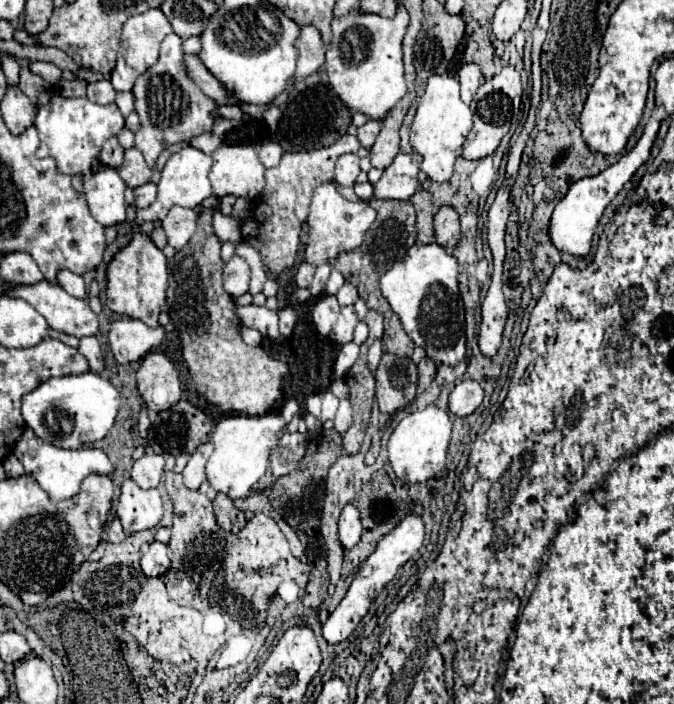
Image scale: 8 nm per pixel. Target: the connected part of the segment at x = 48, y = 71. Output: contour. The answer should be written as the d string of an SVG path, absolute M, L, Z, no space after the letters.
M30 62L28 64L28 70L34 72L34 74L38 74L38 76L42 76L44 80L50 80L52 84L58 82L60 80L60 74L62 74L60 68L54 66L54 64L50 64L50 62Z

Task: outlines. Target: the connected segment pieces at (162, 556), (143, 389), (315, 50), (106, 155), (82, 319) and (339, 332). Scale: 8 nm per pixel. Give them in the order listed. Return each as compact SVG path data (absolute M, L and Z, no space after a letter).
M152 542L146 552L142 554L142 572L146 576L162 576L170 568L168 560L168 546L162 542Z
M150 352L136 372L138 392L148 410L162 412L172 408L180 396L180 380L174 364L162 352Z
M302 26L300 36L296 40L296 46L300 50L298 56L298 68L296 68L296 78L306 78L308 74L320 70L320 66L324 64L324 40L320 30L316 30L314 26Z
M112 136L100 150L98 154L98 162L102 164L108 164L108 166L114 166L114 168L120 168L122 162L124 162L124 148L120 146L118 142L118 136Z
M42 280L42 282L32 284L32 286L16 286L16 288L10 290L8 296L24 298L28 304L32 304L46 318L48 326L58 330L58 332L64 332L64 334L70 334L70 336L76 336L76 338L98 334L98 326L100 326L98 314L94 314L94 310L88 306L86 300L80 300L80 298L66 294L62 290L62 286L58 286L58 284L50 284L50 282Z
M344 306L340 310L340 316L338 316L338 322L334 326L334 340L338 344L346 344L346 342L352 342L352 332L354 332L354 326L358 322L358 316L354 312L354 306Z

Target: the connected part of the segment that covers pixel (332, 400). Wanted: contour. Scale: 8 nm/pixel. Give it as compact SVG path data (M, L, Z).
M326 392L322 396L322 414L320 414L320 418L322 420L334 420L336 410L338 410L338 398L332 392Z

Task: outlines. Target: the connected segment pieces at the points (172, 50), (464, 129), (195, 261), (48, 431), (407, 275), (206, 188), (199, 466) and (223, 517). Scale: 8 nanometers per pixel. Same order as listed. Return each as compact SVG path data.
M172 32L164 38L160 46L158 62L152 68L148 68L132 88L132 94L136 98L134 108L142 120L142 128L136 132L136 148L144 154L144 160L152 170L156 170L156 160L166 146L210 132L214 124L212 110L216 108L216 102L212 102L212 98L208 98L192 82L192 78L188 78L182 58L182 38Z
M434 74L428 78L424 96L420 98L412 128L410 128L410 144L414 152L422 154L422 172L434 182L446 182L452 176L454 160L462 154L462 144L468 132L472 130L472 112L468 104L460 98L460 86L454 76Z
M200 214L198 216L198 230L190 238L190 242L176 252L176 256L168 264L168 312L172 316L172 322L176 324L182 340L182 356L188 364L190 378L196 386L196 390L214 406L218 406L222 412L244 412L262 416L266 414L274 402L282 396L282 380L288 372L288 366L284 362L278 362L270 358L262 346L248 346L240 336L240 320L236 316L234 300L228 292L222 288L222 258L220 258L220 246L222 242L214 234L212 228L212 214Z
M96 372L78 376L48 378L22 398L22 418L34 434L64 450L76 450L84 444L94 444L108 436L120 410L120 392L114 384Z
M416 242L402 260L398 260L382 278L380 288L384 298L390 302L392 310L400 316L406 334L414 340L416 346L422 346L426 354L442 364L456 366L466 356L466 322L464 322L464 302L458 290L458 260L446 252L440 244L420 244Z
M192 146L188 148L182 148L180 152L172 154L168 158L168 162L164 164L162 172L160 172L160 182L158 182L158 198L152 206L148 208L142 208L142 210L136 210L136 220L134 222L124 222L120 228L118 228L118 236L126 236L130 232L134 232L142 222L150 220L150 222L156 222L156 220L164 220L168 210L172 206L184 206L184 208L194 208L198 204L202 204L202 200L206 200L208 196L212 196L212 186L210 186L210 180L208 180L208 172L212 168L212 158L208 154L204 154L202 150L196 150Z
M206 442L206 444L200 444L200 446L196 448L196 452L190 456L190 460L188 460L188 464L186 464L184 472L182 472L186 488L198 490L200 484L206 480L204 468L206 468L206 460L208 460L210 454L212 454L212 444Z
M218 494L214 498L214 512L216 512L216 520L224 530L230 532L240 532L246 526L246 516L242 510L238 510L232 500L226 494Z

